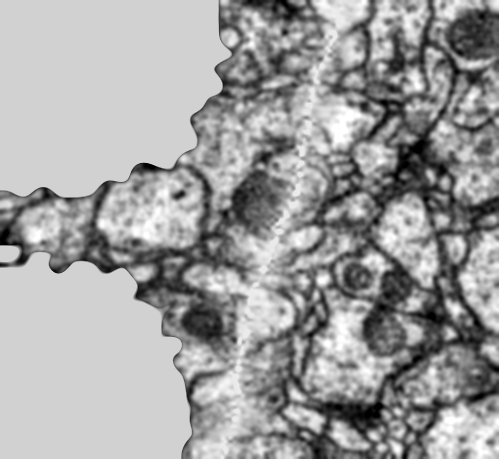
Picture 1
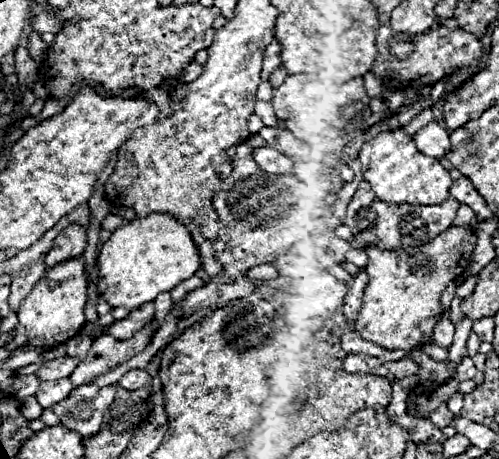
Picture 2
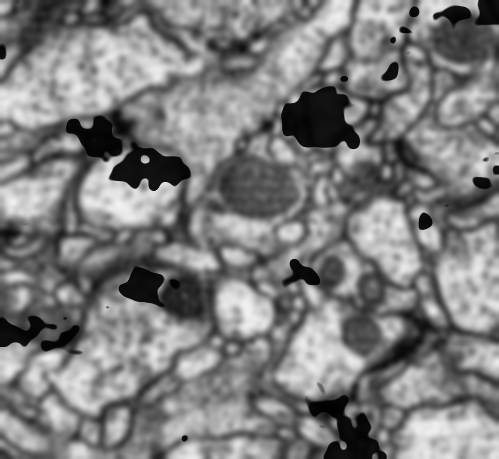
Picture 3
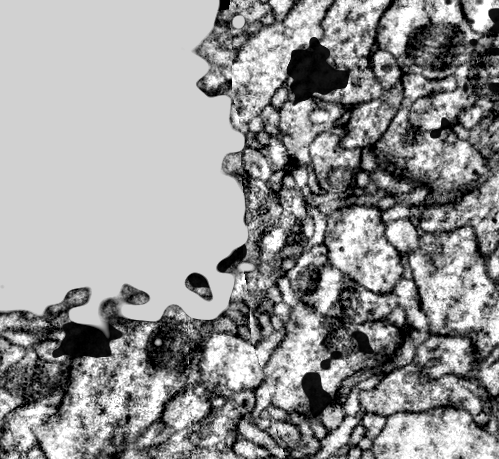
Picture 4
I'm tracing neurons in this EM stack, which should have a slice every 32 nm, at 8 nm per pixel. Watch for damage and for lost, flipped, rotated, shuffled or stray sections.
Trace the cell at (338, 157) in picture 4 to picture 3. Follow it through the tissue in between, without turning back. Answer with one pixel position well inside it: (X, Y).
(357, 160)

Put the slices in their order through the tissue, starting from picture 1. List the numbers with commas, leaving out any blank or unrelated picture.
1, 3, 4, 2

